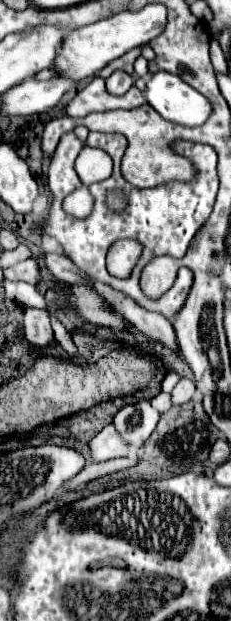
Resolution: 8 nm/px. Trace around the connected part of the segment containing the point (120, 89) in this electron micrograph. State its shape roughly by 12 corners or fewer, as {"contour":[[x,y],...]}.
{"contour":[[116,70],[106,80],[110,94],[122,96],[134,84],[133,76]]}

